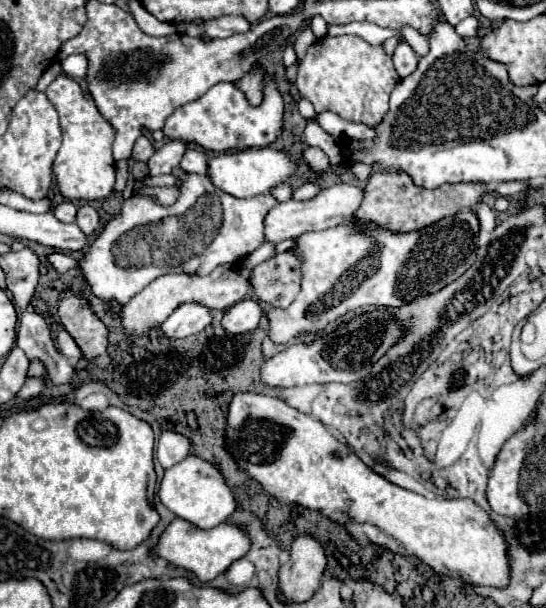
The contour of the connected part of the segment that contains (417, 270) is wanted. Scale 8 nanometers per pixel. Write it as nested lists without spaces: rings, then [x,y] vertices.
[[[467,209],[459,211],[453,217],[445,217],[431,227],[407,233],[393,233],[385,227],[375,227],[375,223],[357,223],[347,219],[339,227],[323,231],[307,231],[295,239],[293,253],[301,263],[301,293],[287,309],[269,309],[265,313],[269,327],[267,335],[273,343],[289,343],[301,333],[313,335],[327,331],[331,325],[337,325],[347,313],[353,313],[361,307],[403,307],[421,295],[431,295],[443,289],[447,283],[459,279],[477,257],[477,233],[479,219],[477,213]]]

